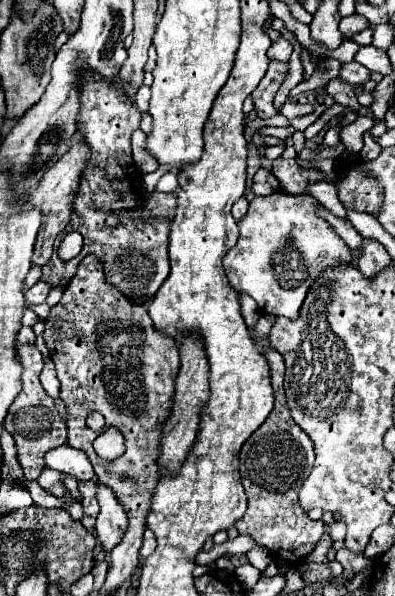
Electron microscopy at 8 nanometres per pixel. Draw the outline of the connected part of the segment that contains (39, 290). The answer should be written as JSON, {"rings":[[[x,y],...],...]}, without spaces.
{"rings":[[[39,280],[25,292],[26,301],[31,305],[41,304],[46,300],[50,290],[51,286],[48,283]]]}

